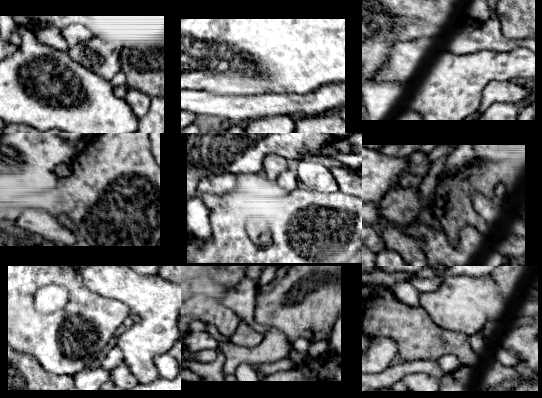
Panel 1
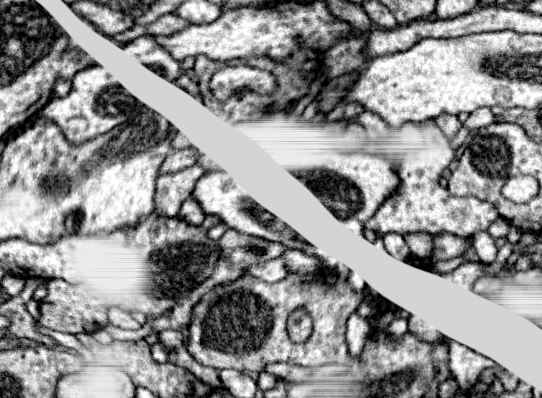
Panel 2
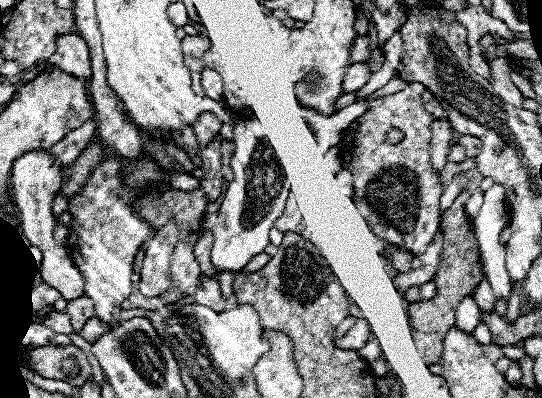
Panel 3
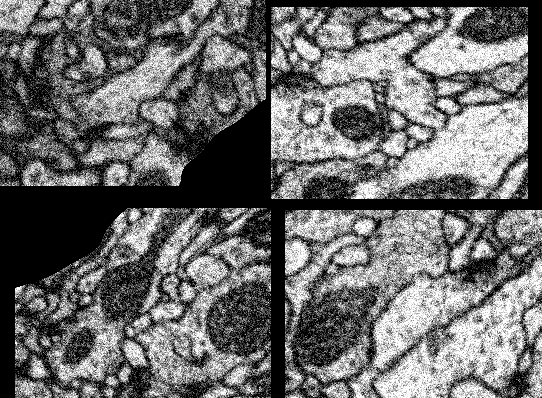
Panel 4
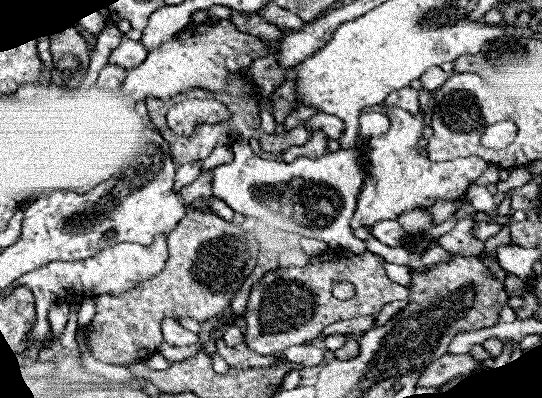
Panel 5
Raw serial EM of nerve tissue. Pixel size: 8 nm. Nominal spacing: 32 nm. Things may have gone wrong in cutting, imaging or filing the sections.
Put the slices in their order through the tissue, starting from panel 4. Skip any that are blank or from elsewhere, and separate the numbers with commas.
4, 1, 2, 5, 3

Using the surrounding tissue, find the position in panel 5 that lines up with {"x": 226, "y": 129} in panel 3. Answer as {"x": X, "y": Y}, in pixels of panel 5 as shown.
{"x": 331, "y": 146}

